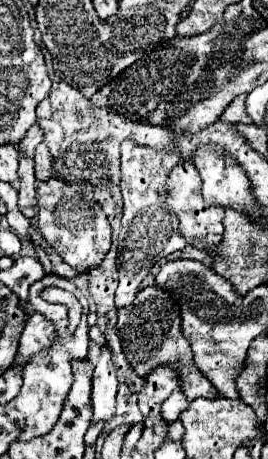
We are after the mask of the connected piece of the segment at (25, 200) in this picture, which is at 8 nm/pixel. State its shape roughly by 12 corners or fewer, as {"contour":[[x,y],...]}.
{"contour":[[33,160],[19,162],[19,210],[37,214]]}

